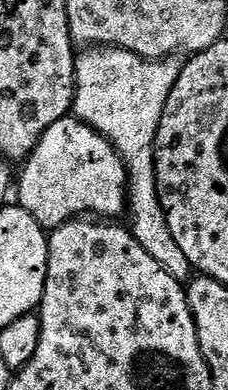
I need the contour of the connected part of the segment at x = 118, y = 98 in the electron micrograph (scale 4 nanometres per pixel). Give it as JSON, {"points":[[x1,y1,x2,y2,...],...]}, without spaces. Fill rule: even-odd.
{"points":[[91,46,75,61,75,102,74,115,90,128,96,128,110,142,127,168,127,187,129,189,129,231,135,241,149,254,157,258,173,278,180,282,192,279,193,269,189,258,165,222,163,207,157,194,155,177,155,139,161,126,161,114,177,78,181,74,184,61,179,58,166,60,146,60,124,48,105,48]]}

